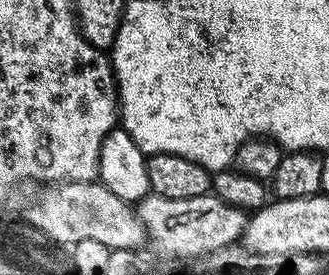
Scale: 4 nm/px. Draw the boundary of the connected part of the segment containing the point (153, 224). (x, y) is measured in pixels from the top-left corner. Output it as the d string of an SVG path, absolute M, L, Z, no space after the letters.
M149 193L136 206L149 245L170 258L198 258L201 254L225 250L239 241L248 221L247 211L224 204L214 193L192 196L192 200L172 200L168 196Z

